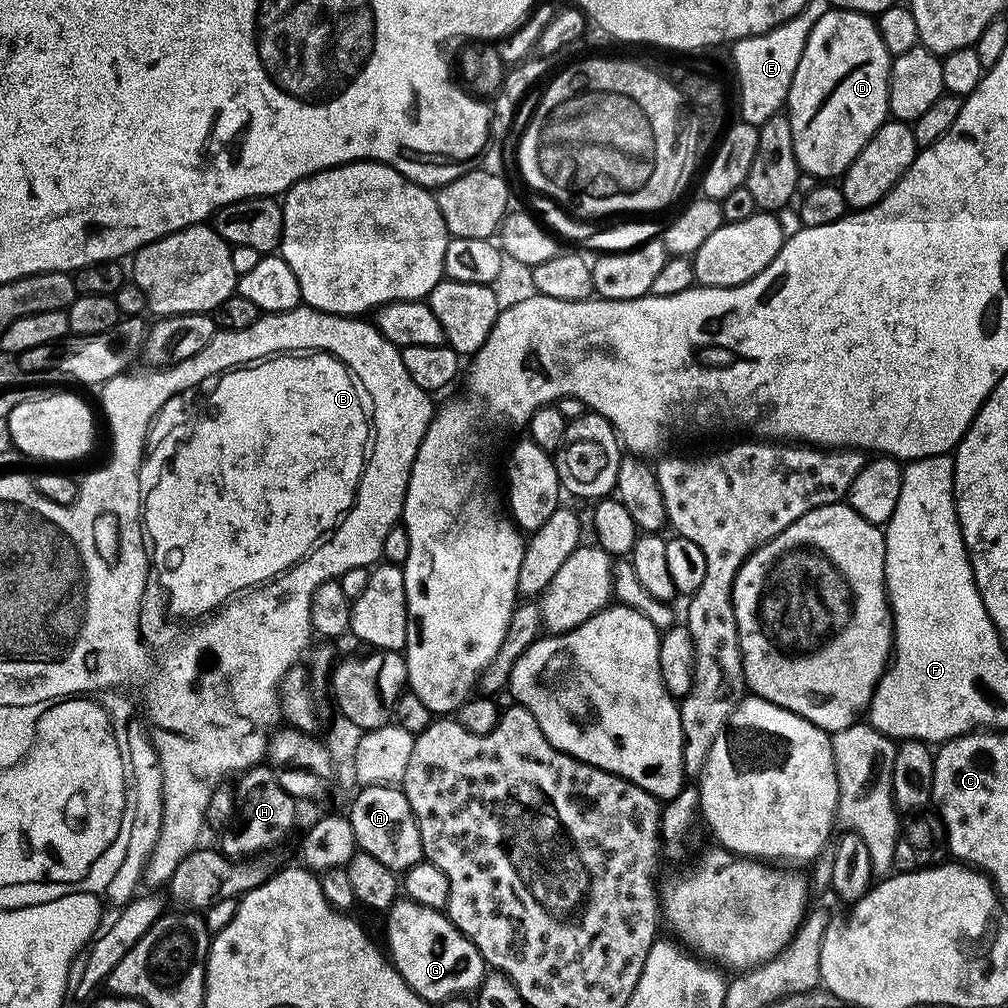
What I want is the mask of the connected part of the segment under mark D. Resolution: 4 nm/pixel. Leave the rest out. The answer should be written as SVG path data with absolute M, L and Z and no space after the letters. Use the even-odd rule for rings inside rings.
M829 10L826 18L814 26L814 34L810 34L810 42L806 42L806 54L802 54L802 62L798 62L798 74L794 74L794 86L790 86L786 105L786 115L794 130L796 157L807 175L809 172L817 176L820 182L832 182L843 177L878 130L889 123L888 91L893 59L877 21L863 12Z

